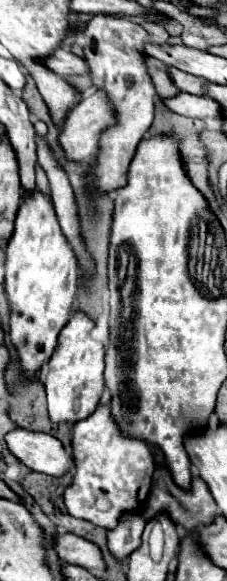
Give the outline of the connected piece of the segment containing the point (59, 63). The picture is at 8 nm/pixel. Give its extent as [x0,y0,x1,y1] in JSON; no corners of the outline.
[45,48,91,76]

